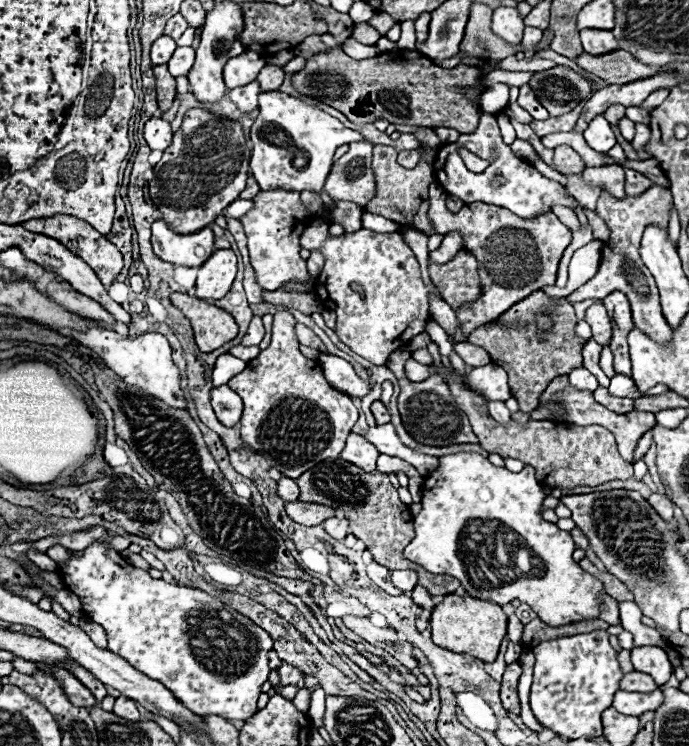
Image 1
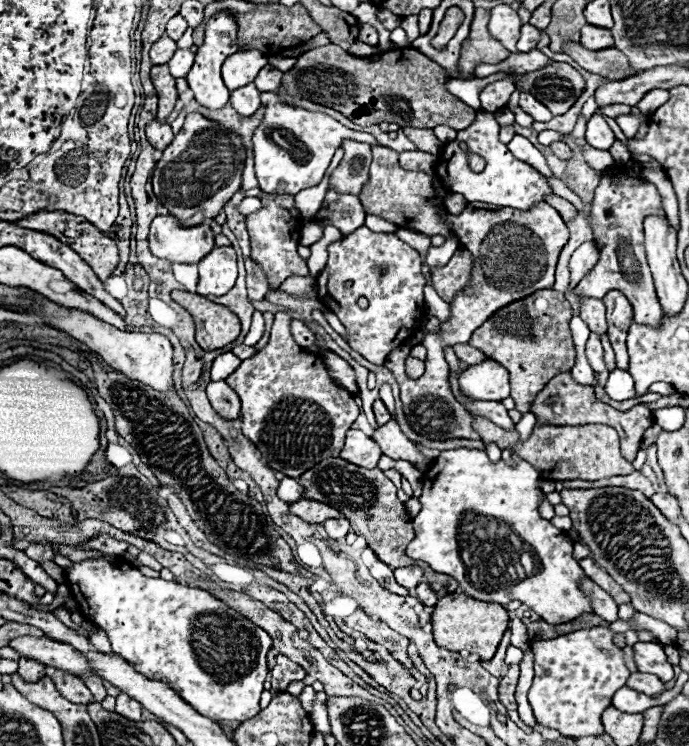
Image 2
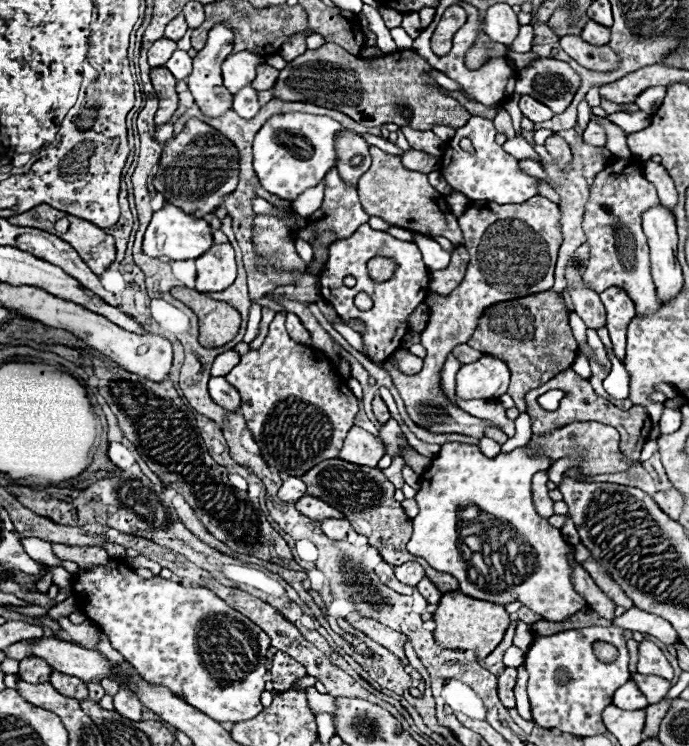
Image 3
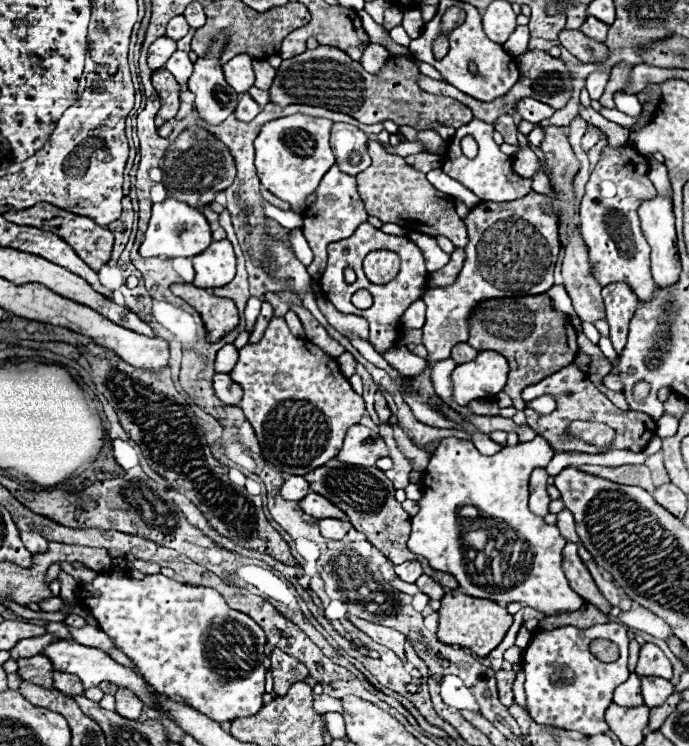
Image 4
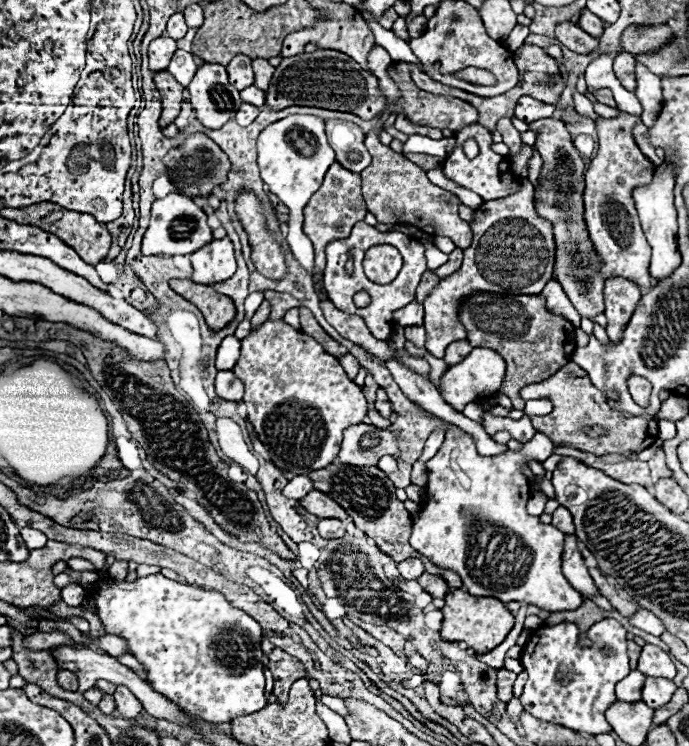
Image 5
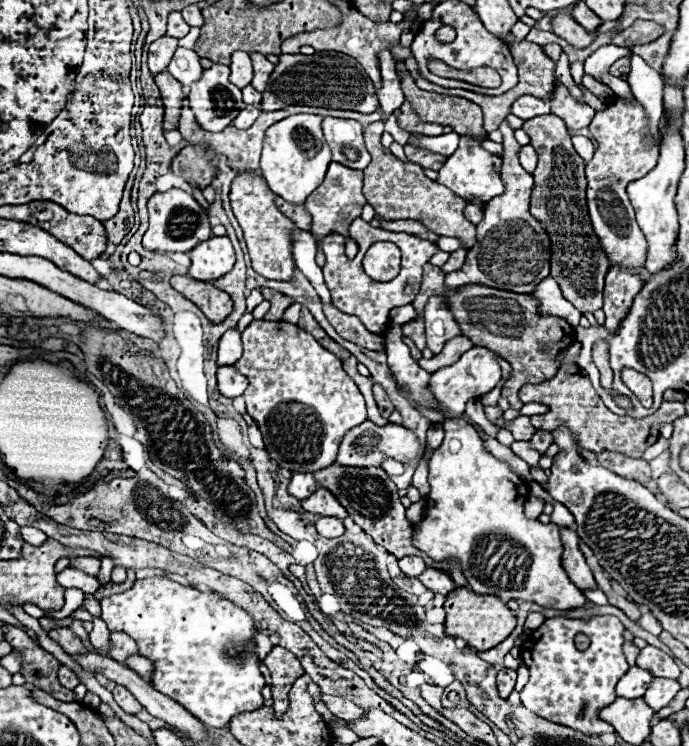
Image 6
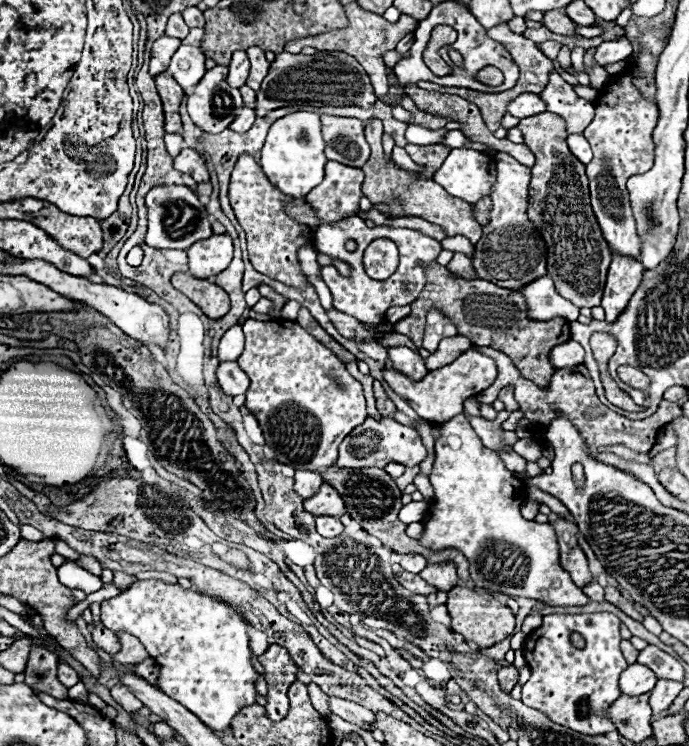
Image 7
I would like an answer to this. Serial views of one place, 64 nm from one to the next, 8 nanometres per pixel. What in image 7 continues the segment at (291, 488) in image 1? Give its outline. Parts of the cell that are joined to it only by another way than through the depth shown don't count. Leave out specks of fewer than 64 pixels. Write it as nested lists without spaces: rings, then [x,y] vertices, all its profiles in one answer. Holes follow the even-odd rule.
[[[296,470],[294,490],[296,490],[302,498],[310,498],[310,494],[316,494],[316,492],[318,492],[318,486],[322,486],[322,476],[320,476],[320,472]]]

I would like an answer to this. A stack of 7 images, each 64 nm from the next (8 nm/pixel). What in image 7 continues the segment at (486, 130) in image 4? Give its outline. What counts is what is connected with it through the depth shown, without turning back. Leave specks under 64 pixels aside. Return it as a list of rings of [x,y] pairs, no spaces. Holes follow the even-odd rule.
[[[454,148],[444,164],[434,172],[434,182],[438,182],[452,196],[474,204],[484,194],[490,194],[494,176],[496,166],[488,154],[468,148]]]

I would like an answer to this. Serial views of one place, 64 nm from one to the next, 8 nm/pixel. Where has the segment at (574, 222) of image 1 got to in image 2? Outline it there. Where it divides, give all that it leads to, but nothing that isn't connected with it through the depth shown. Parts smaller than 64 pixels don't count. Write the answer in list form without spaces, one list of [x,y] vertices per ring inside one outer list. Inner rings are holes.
[[[550,194],[550,196],[546,198],[546,202],[552,204],[552,206],[560,212],[560,216],[562,216],[564,220],[572,220],[572,218],[576,216],[576,208],[574,208],[568,200],[564,200],[564,198],[556,196],[556,194]]]

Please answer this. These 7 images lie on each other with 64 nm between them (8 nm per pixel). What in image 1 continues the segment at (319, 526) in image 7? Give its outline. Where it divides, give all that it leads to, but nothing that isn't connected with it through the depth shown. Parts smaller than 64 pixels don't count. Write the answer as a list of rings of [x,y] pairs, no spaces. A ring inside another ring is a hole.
[[[334,516],[334,518],[328,518],[322,522],[322,526],[326,528],[326,532],[334,538],[334,540],[344,540],[348,534],[350,534],[350,526],[348,526],[348,520],[342,518],[342,516]]]

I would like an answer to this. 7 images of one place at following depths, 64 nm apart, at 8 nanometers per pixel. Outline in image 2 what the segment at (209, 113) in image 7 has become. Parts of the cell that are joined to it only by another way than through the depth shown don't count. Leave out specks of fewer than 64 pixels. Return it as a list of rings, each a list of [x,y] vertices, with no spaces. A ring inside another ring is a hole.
[[[220,12],[220,14],[216,14],[214,18],[208,20],[204,44],[198,48],[194,66],[192,66],[190,74],[186,76],[188,86],[192,88],[194,98],[196,98],[198,104],[202,104],[202,106],[206,106],[206,108],[210,108],[210,110],[220,110],[220,108],[224,108],[224,106],[230,102],[230,92],[226,90],[226,86],[224,86],[224,82],[222,82],[220,66],[222,66],[222,62],[224,62],[230,54],[234,54],[234,52],[238,52],[234,16],[232,16],[232,14],[226,14],[226,12]]]

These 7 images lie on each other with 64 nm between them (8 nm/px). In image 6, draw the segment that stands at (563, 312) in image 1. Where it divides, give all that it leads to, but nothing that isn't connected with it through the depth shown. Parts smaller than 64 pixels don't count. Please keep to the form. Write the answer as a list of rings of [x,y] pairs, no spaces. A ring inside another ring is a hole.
[[[434,272],[432,286],[426,286],[426,296],[416,296],[412,306],[416,308],[416,320],[402,324],[402,334],[412,338],[414,344],[424,350],[424,306],[430,296],[442,296],[448,304],[448,310],[454,314],[454,320],[460,324],[462,336],[470,338],[474,346],[486,346],[488,350],[500,354],[512,364],[512,376],[502,386],[502,396],[508,398],[510,408],[520,410],[524,404],[518,400],[518,388],[524,384],[542,384],[550,380],[560,364],[556,362],[556,354],[568,348],[574,342],[574,328],[558,316],[538,316],[538,302],[528,294],[516,294],[508,290],[490,288],[484,284],[466,284],[462,288],[448,290],[444,286],[444,272]],[[566,322],[566,330],[564,330]]]

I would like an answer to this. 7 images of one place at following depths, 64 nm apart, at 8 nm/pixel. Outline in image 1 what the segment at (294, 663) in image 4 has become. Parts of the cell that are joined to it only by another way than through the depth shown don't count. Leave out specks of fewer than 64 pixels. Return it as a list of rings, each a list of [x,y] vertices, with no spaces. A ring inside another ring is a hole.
[[[282,660],[280,668],[276,672],[278,672],[278,678],[280,678],[280,686],[288,686],[288,684],[294,684],[298,688],[304,686],[304,674],[296,666],[290,666],[288,662]]]

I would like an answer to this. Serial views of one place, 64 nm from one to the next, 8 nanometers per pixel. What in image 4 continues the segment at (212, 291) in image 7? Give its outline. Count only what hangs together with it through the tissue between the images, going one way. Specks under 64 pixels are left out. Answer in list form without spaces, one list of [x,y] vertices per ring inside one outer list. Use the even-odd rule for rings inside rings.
[[[186,282],[172,284],[170,290],[198,310],[198,314],[204,320],[210,340],[222,338],[226,332],[230,332],[240,322],[238,310],[236,310],[234,302],[230,302],[228,298],[218,298],[210,290],[198,288],[198,286],[186,284]]]

